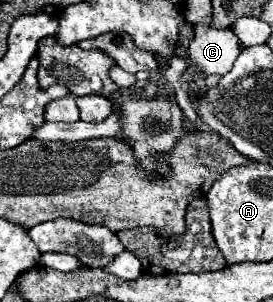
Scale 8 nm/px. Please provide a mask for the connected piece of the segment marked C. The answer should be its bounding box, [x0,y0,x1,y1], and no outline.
[181,24,239,80]

